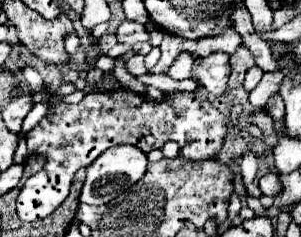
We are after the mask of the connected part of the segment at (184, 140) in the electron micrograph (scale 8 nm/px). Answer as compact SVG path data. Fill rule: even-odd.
M113 89L105 93L89 93L77 105L49 105L45 117L25 137L29 153L43 153L47 163L25 181L17 197L17 215L21 221L39 221L51 215L67 199L73 175L81 167L91 165L105 149L113 145L129 143L149 153L163 147L167 141L177 141L179 153L185 159L203 161L221 153L225 135L225 115L199 93L169 93L161 101L153 101L145 95L129 93L127 89ZM141 127L149 127L151 133L141 135Z

